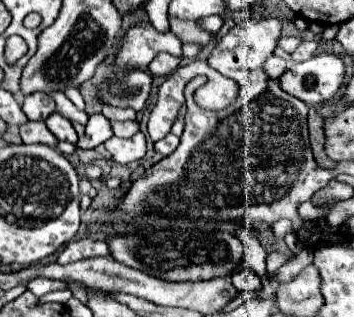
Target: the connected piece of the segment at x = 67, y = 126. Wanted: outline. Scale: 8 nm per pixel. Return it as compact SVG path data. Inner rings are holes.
M51 113L47 117L45 125L57 137L57 141L69 141L69 143L75 143L77 141L77 133L75 133L71 121L65 119L61 113Z

